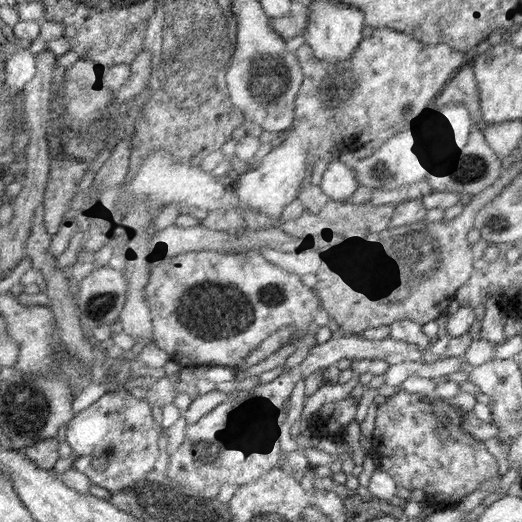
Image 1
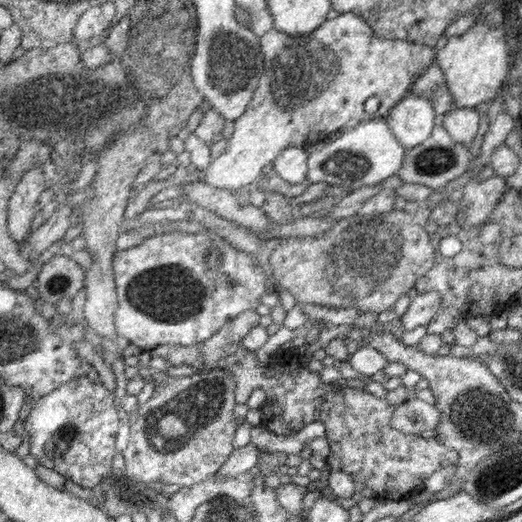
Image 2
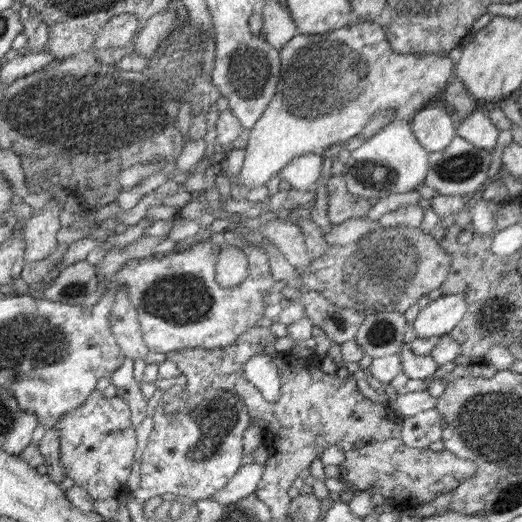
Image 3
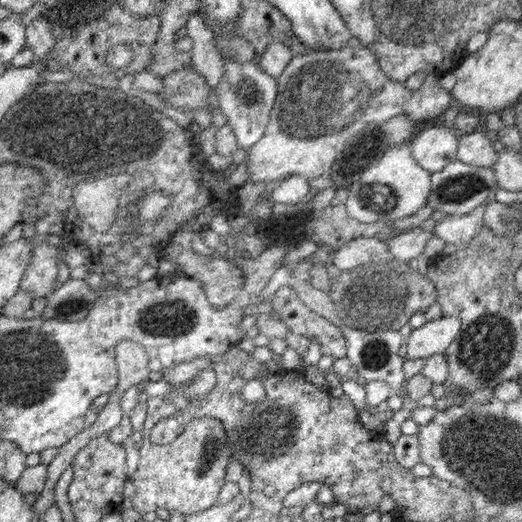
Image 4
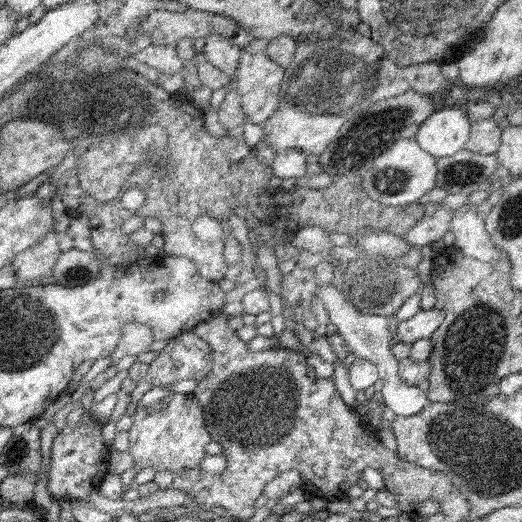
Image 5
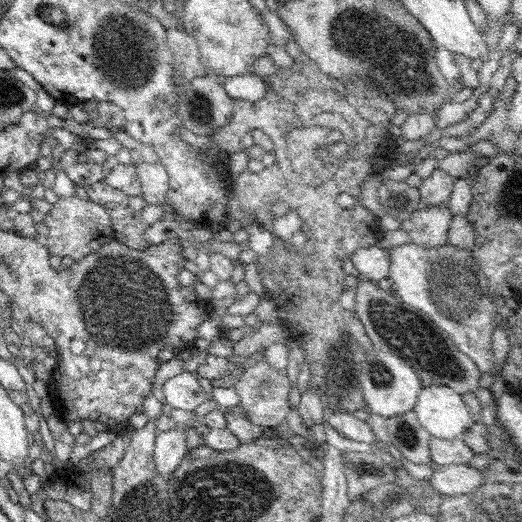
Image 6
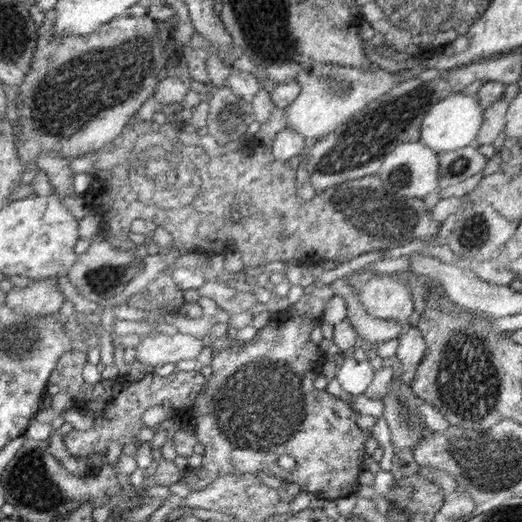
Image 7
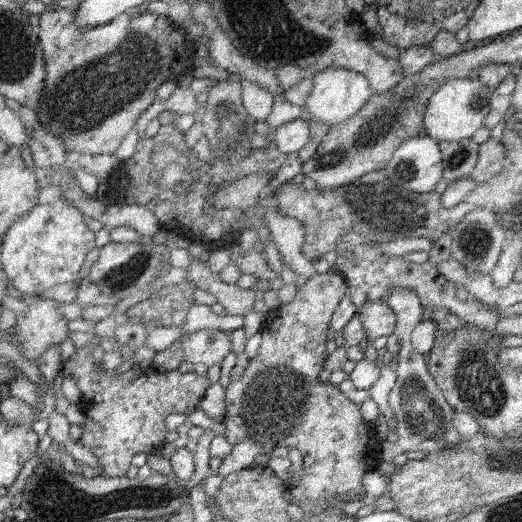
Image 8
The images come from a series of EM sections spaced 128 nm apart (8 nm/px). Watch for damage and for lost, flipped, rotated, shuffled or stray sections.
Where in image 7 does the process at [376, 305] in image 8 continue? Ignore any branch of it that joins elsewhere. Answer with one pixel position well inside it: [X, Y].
[372, 330]

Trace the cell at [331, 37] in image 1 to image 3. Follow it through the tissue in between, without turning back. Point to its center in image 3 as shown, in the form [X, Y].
[316, 3]

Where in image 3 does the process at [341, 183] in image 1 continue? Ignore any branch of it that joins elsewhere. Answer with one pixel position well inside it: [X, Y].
[303, 174]

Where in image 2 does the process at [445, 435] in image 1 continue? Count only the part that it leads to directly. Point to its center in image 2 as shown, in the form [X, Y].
[362, 443]

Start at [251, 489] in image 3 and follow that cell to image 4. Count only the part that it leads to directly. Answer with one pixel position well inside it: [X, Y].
[214, 520]

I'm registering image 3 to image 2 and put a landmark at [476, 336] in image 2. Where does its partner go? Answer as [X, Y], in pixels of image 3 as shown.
[495, 345]

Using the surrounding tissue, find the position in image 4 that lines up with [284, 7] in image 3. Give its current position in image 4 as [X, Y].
[282, 29]

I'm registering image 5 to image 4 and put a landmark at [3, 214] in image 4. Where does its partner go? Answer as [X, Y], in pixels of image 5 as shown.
[4, 180]

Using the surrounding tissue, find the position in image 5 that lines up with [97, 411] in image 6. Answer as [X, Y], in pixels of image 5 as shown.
[351, 460]

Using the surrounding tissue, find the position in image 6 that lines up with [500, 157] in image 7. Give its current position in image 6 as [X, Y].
[427, 471]

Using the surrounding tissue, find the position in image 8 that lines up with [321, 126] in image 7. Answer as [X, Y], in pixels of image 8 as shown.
[323, 122]

